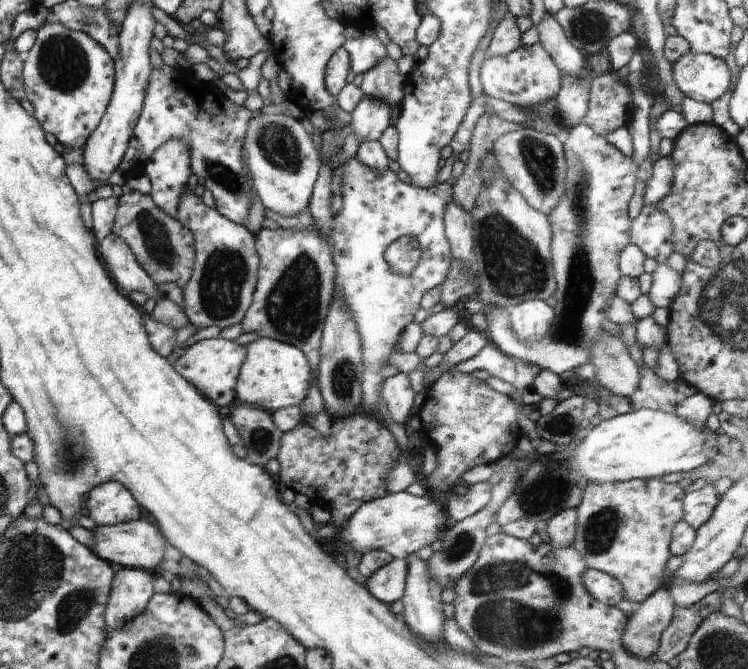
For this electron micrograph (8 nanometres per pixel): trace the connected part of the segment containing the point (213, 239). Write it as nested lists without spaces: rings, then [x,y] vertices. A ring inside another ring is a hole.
[[[187,186],[178,200],[178,216],[182,226],[192,231],[196,254],[192,276],[182,289],[184,312],[197,329],[208,326],[225,327],[240,324],[252,304],[260,258],[256,252],[255,235],[245,225],[222,216],[215,208],[209,208]]]

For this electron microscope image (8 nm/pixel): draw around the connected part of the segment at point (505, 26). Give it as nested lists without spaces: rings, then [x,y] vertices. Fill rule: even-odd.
[[[508,12],[492,33],[485,56],[498,58],[498,56],[509,55],[520,46],[520,38],[522,38],[522,34],[516,25],[516,17]]]

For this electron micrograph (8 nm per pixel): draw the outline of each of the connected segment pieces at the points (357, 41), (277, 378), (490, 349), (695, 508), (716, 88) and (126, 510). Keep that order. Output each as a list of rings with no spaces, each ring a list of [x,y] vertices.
[[[362,35],[352,40],[346,39],[343,47],[350,54],[350,70],[354,74],[366,74],[380,60],[388,57],[386,48],[376,36]]]
[[[258,337],[246,345],[246,358],[240,368],[236,386],[236,400],[252,404],[271,414],[290,406],[299,406],[312,384],[313,370],[306,355],[288,343],[268,337]]]
[[[489,342],[474,358],[457,364],[451,370],[468,374],[476,370],[486,370],[490,376],[512,383],[517,378],[518,366],[512,357],[500,352],[498,347]]]
[[[704,478],[689,484],[683,496],[683,520],[688,522],[694,530],[708,522],[716,508],[719,496],[712,484]]]
[[[690,51],[672,66],[680,92],[700,102],[714,102],[730,90],[732,74],[724,59]]]
[[[104,482],[92,488],[86,501],[88,516],[97,526],[140,520],[141,512],[136,498],[120,482]]]

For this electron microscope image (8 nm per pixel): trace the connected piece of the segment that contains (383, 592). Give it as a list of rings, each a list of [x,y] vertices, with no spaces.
[[[393,558],[367,579],[368,592],[380,602],[391,605],[405,593],[409,559]]]

